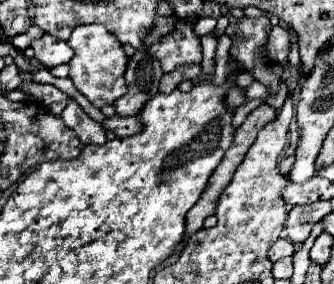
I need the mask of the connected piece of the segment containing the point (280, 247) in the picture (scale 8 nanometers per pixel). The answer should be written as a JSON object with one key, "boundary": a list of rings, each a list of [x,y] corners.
{"boundary":[[[279,238],[279,240],[269,248],[267,256],[269,256],[271,262],[277,262],[277,260],[281,260],[281,258],[285,258],[285,256],[293,256],[293,252],[295,252],[293,242],[291,242],[291,240],[285,240],[285,238]]]}

